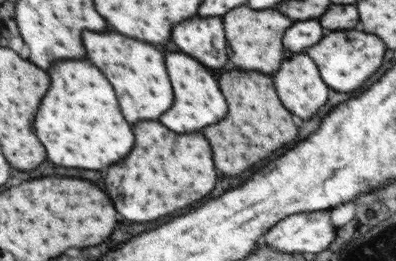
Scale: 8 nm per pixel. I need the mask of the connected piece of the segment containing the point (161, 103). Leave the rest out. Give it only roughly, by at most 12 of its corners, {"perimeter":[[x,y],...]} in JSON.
{"perimeter":[[83,33],[127,123],[173,103],[163,53],[119,33]]}

